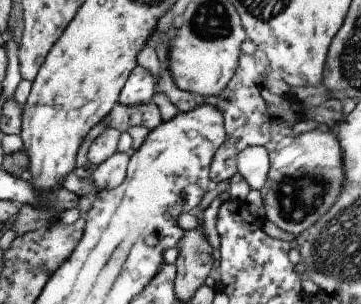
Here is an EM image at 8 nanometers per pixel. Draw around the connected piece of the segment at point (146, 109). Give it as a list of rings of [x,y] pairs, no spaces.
[[[151,102],[148,105],[125,107],[115,104],[110,112],[101,120],[106,127],[125,131],[130,127],[144,127],[152,130],[161,122],[158,107]]]

